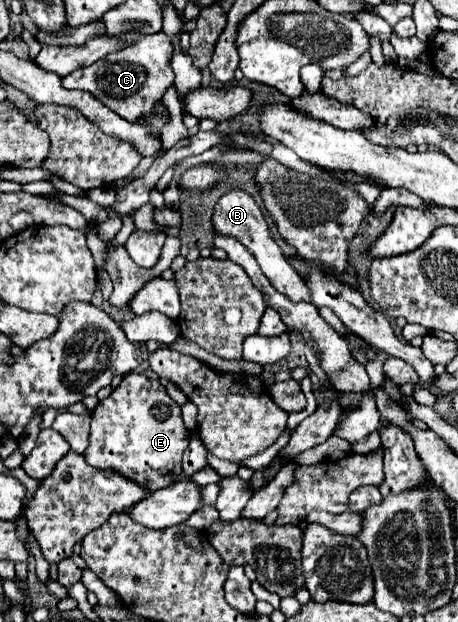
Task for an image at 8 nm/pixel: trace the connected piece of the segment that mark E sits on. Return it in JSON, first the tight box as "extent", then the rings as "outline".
{"extent":[85,372,189,492],"outline":[[[129,372],[111,396],[101,400],[93,410],[85,460],[93,468],[121,472],[153,492],[179,480],[181,458],[187,446],[189,432],[181,420],[181,408],[165,392],[165,386],[145,374]]]}

